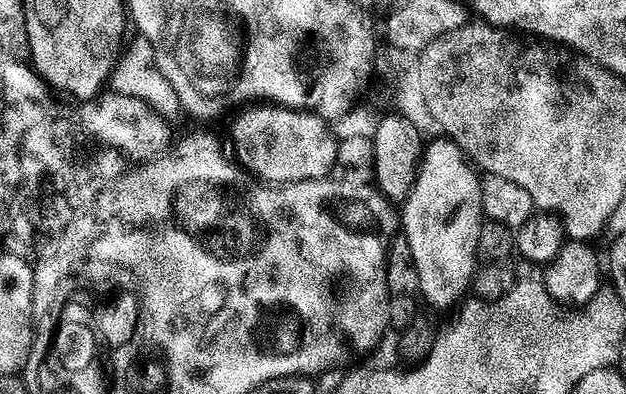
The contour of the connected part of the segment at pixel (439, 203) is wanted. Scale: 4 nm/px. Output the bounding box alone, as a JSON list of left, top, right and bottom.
[399,140,483,310]

